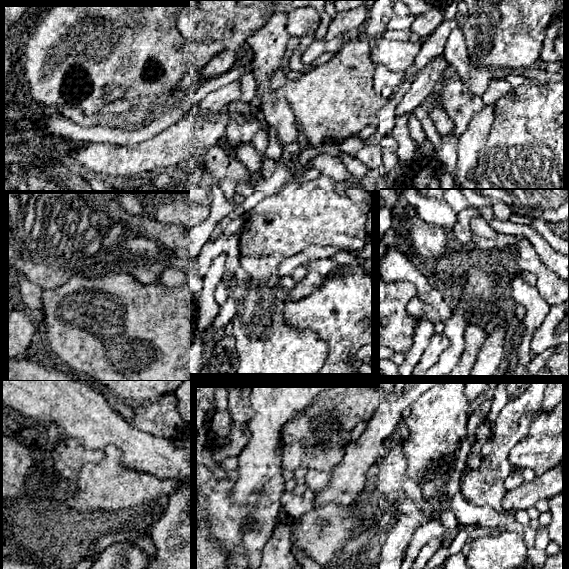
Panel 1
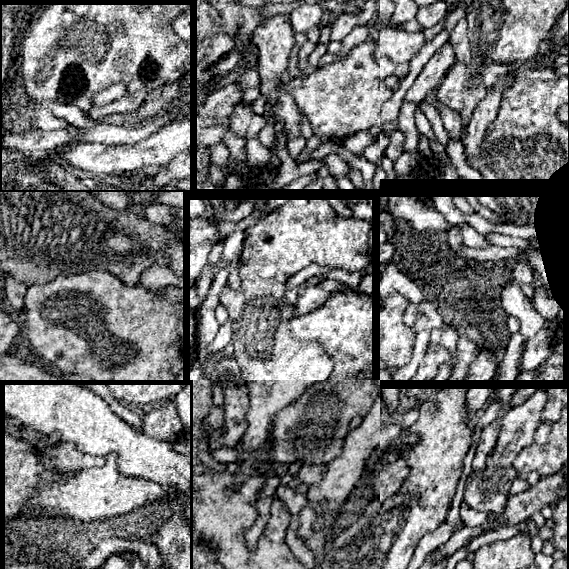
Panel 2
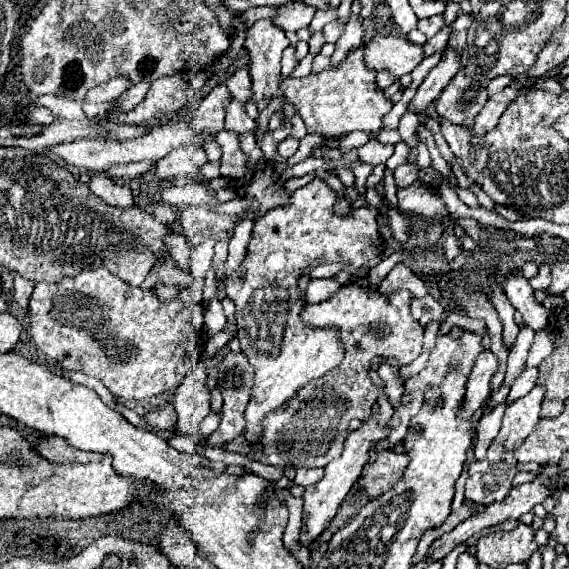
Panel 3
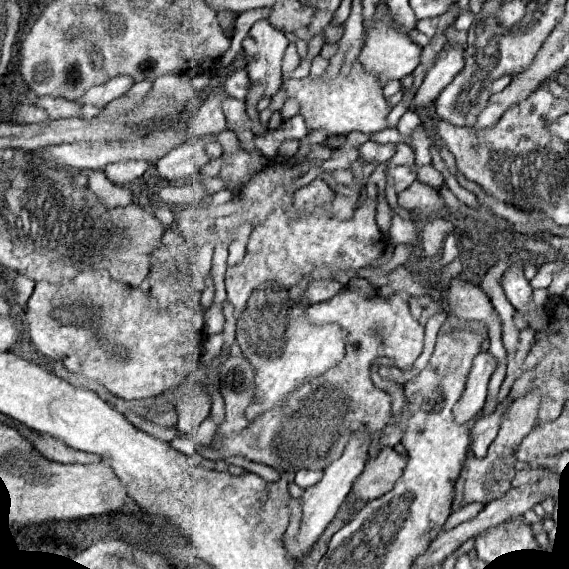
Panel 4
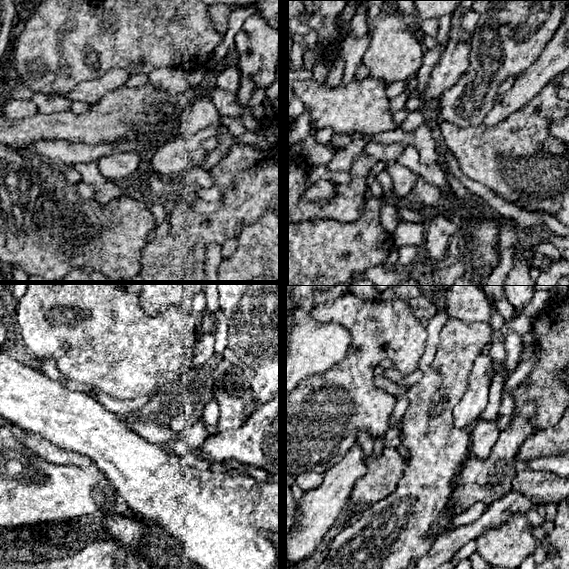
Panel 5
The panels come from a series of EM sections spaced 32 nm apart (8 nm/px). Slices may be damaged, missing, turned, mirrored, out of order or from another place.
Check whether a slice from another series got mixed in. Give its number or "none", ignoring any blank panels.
none

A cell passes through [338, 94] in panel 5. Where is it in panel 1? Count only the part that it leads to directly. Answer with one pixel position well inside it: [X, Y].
[334, 102]

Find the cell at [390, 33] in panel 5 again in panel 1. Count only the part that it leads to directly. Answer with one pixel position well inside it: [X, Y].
[396, 56]

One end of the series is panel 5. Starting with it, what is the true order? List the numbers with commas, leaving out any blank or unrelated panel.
5, 4, 3, 2, 1

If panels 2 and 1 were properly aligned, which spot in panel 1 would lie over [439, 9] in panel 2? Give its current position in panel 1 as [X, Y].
[434, 18]

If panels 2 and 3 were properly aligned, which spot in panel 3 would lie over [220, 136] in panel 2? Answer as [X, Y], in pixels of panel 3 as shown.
[213, 137]

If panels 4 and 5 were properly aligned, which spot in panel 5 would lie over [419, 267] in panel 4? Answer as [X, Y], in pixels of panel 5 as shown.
[423, 268]

